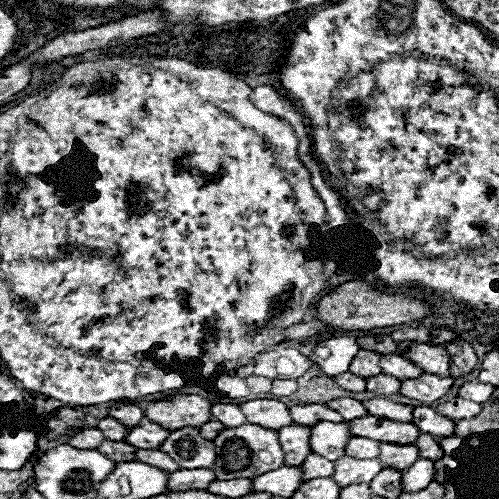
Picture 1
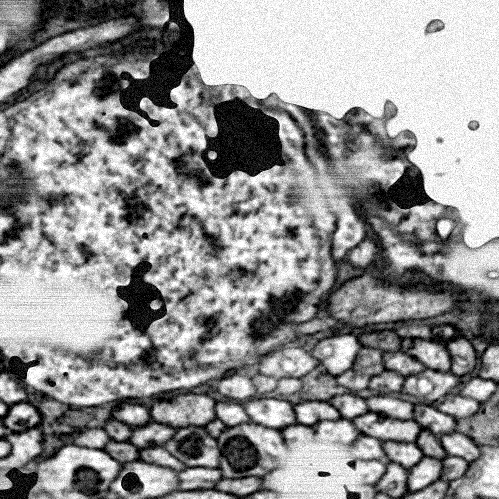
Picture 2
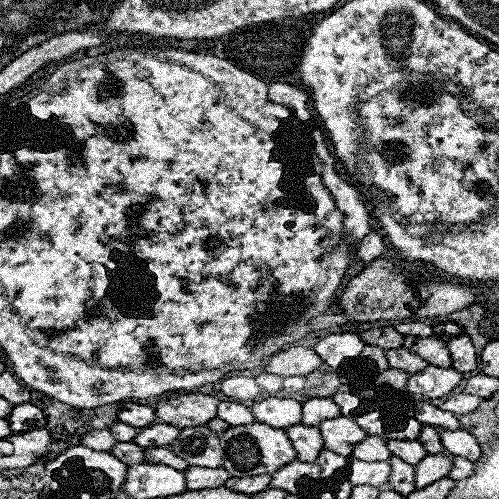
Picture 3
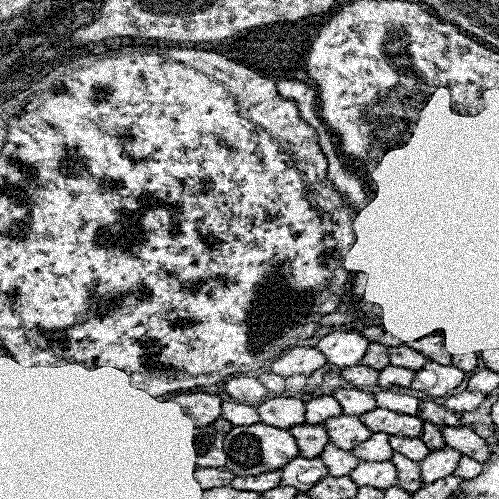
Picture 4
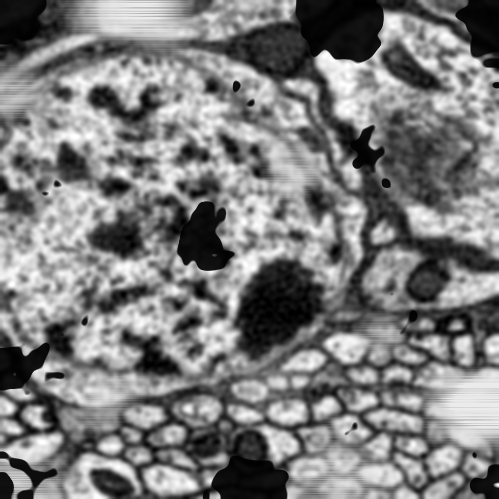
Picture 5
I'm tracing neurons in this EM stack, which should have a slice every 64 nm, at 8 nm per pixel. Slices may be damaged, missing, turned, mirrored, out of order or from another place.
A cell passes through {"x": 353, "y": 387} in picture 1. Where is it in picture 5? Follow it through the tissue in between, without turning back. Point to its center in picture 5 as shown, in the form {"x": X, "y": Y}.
{"x": 364, "y": 375}

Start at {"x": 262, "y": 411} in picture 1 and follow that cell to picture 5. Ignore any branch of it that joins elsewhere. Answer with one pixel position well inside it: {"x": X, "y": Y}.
{"x": 287, "y": 413}

